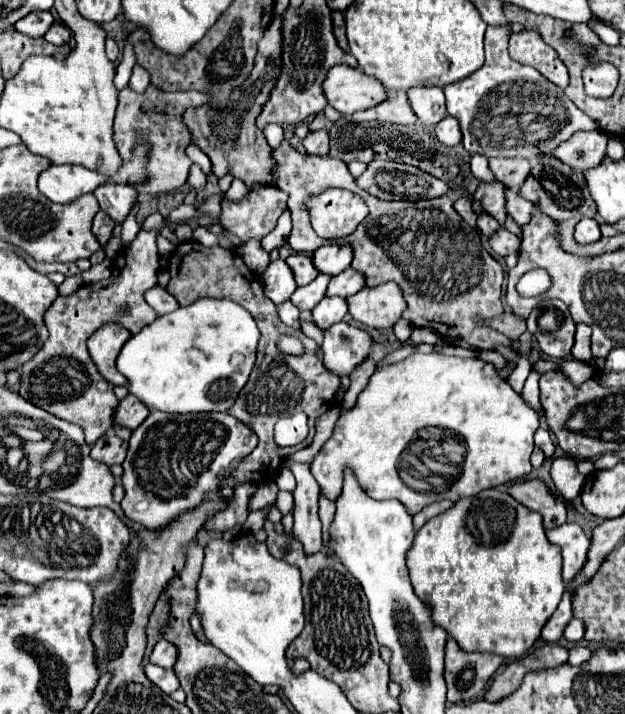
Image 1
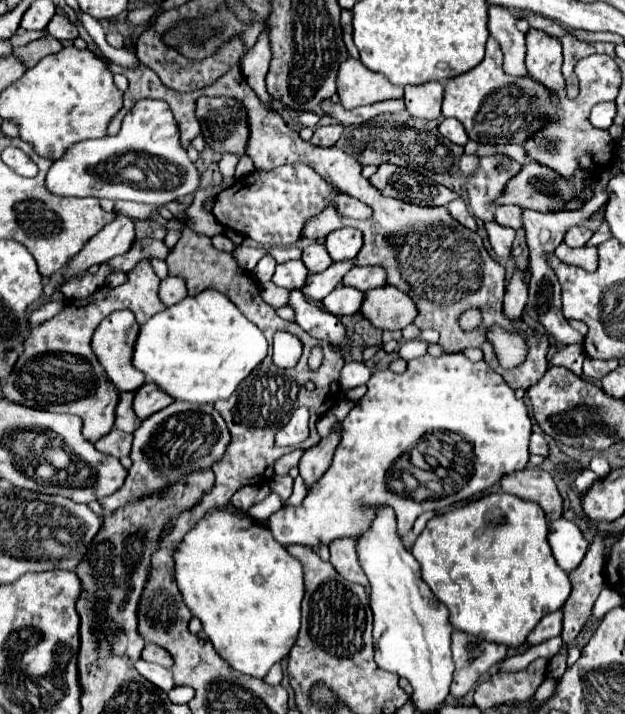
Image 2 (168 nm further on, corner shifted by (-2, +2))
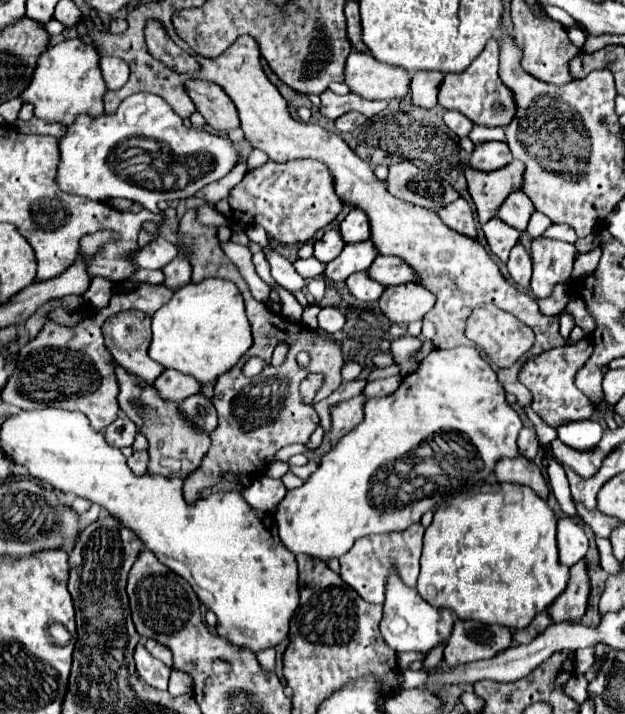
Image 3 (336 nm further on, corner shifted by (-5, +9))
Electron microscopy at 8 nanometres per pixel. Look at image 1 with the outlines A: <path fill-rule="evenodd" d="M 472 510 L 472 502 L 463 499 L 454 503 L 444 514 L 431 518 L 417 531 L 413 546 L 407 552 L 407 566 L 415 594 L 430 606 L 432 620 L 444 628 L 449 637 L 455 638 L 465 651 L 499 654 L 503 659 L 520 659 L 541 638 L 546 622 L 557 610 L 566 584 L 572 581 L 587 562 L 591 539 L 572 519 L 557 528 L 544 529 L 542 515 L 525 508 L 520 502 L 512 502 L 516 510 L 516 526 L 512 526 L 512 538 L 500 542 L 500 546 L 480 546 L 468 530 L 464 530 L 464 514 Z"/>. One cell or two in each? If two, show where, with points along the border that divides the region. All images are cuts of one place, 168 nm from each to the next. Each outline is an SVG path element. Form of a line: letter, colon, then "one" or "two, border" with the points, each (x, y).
A: two, border (545, 530), (545, 536), (560, 550), (560, 575), (565, 584)

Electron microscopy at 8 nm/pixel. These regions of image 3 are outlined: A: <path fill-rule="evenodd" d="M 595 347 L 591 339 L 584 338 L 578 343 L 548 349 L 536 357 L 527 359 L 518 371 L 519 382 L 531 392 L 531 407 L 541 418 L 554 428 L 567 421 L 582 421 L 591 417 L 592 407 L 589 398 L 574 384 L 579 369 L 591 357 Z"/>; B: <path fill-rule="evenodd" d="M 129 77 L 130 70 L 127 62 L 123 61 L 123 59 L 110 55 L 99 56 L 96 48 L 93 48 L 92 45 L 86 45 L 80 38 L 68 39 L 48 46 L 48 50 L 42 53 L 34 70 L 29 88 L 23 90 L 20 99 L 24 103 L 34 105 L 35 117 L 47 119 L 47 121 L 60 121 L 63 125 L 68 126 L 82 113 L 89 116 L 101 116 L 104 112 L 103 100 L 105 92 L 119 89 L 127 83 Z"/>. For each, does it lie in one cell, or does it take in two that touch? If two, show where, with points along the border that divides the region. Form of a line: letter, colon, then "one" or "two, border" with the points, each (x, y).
A: one
B: two, border (100, 56), (98, 67), (102, 80), (108, 89)

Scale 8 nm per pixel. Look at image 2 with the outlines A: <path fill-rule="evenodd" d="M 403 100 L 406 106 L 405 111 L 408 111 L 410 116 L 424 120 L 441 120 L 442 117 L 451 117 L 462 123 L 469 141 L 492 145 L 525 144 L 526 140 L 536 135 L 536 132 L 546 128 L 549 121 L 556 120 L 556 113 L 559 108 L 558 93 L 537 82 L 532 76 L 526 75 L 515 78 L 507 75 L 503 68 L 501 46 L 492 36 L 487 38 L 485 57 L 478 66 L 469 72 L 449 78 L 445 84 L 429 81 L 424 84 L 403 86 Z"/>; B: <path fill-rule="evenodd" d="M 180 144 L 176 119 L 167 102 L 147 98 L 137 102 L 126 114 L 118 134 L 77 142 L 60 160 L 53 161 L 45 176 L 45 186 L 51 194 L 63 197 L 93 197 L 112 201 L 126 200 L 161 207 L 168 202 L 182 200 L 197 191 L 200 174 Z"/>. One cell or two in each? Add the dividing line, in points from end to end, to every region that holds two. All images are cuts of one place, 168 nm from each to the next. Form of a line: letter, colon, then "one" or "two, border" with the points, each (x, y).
A: two, border (444, 84), (440, 105), (442, 116)
B: one

